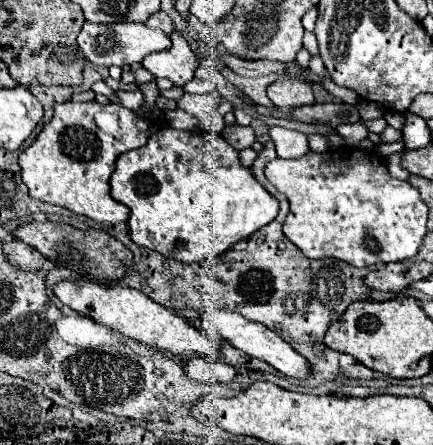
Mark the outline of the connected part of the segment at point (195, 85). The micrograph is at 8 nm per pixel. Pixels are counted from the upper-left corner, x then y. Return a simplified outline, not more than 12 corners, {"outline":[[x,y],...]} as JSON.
{"outline":[[190,80],[184,90],[190,94],[214,92],[214,82]]}

